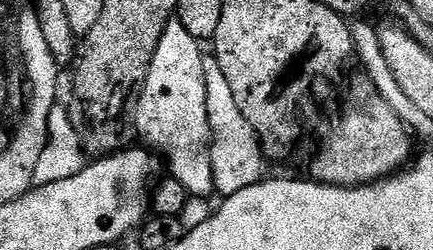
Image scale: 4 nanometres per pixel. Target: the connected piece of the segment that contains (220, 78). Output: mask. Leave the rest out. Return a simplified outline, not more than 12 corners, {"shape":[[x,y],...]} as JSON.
{"shape":[[203,58],[214,190],[263,182],[262,144]]}

